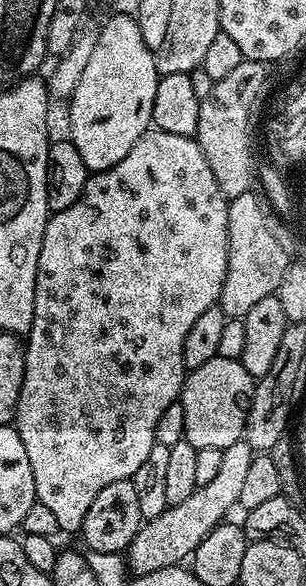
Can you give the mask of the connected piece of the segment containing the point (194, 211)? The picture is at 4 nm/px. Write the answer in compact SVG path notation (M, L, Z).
M153 128L147 130L144 136L140 136L140 140L136 140L132 152L128 152L128 156L124 156L124 160L120 160L120 164L116 164L107 170L99 170L91 173L89 177L87 177L86 183L84 184L84 192L80 192L76 204L68 204L68 208L56 210L51 213L44 228L44 240L40 244L40 260L36 268L34 319L32 320L32 328L30 329L29 335L24 342L26 347L26 367L24 368L24 384L20 388L16 429L20 432L20 440L24 440L24 449L28 452L29 462L32 463L32 480L36 480L36 500L40 504L44 504L54 513L59 531L81 531L82 525L84 524L84 516L88 516L88 508L92 508L92 500L96 500L96 492L100 492L100 488L108 488L108 484L112 484L116 480L124 480L125 478L133 479L136 468L140 468L140 464L144 464L144 459L147 458L148 452L152 452L155 444L154 433L156 432L156 420L160 420L160 412L164 412L164 408L168 408L168 404L179 401L182 393L182 384L185 382L188 373L186 365L184 364L184 336L188 336L188 332L192 329L192 324L196 324L196 319L202 315L202 313L208 312L208 308L218 305L218 297L224 288L224 276L227 272L228 199L225 194L220 192L220 184L216 180L212 168L208 168L208 160L194 138L175 136L173 132L164 132L163 130Z

